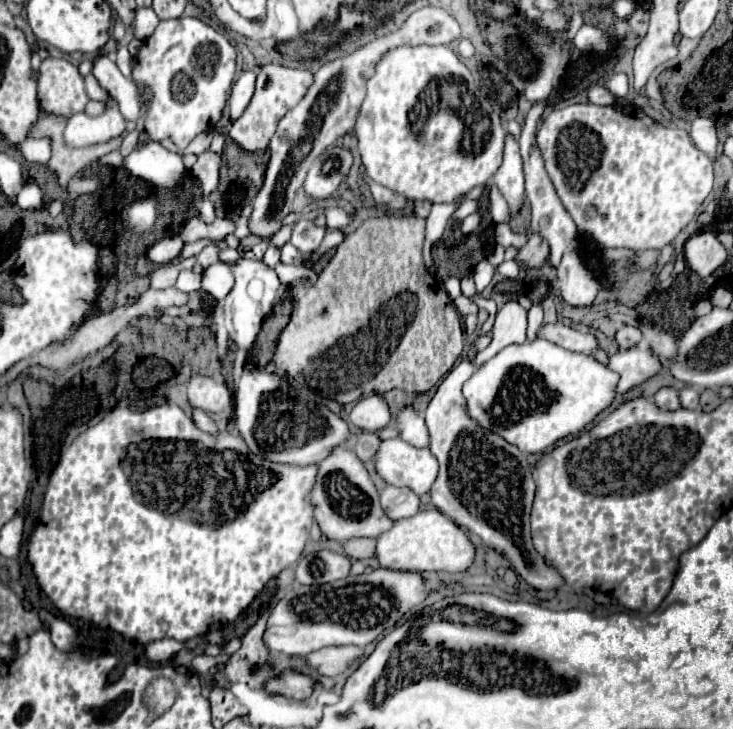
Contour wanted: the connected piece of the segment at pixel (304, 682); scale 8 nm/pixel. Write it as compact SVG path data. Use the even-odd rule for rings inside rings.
M285 668L279 676L265 682L265 692L301 702L313 694L315 686L317 686L317 680L313 680L311 676L301 674L293 668Z

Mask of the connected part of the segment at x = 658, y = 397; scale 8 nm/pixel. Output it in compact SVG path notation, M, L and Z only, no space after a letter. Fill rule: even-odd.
M661 388L661 390L655 394L655 404L657 404L661 410L677 410L677 408L681 408L679 392L677 392L675 388Z

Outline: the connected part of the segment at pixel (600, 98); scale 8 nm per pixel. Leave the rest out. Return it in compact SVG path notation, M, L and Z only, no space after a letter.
M595 84L595 86L591 86L591 88L587 90L587 100L589 100L591 104L601 104L601 106L615 104L615 98L609 94L609 90L603 88L603 86L599 86L599 84Z

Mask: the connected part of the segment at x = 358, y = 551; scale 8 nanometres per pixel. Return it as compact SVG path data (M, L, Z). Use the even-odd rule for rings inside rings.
M355 538L355 540L347 540L343 544L345 554L351 560L369 560L369 558L375 558L375 546L377 546L375 538Z

